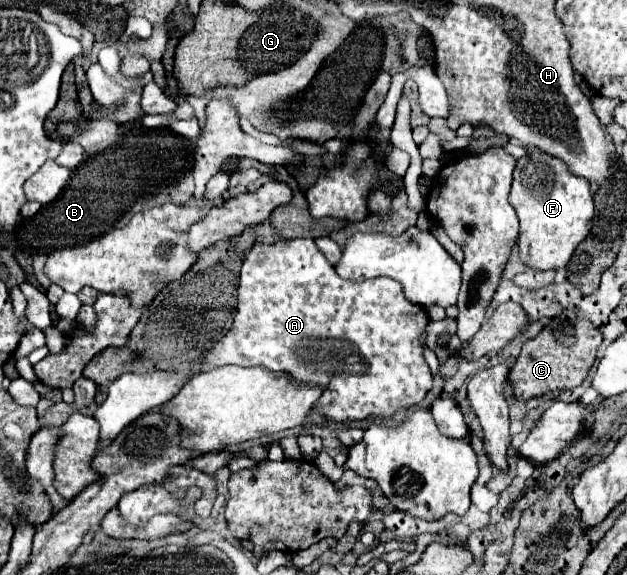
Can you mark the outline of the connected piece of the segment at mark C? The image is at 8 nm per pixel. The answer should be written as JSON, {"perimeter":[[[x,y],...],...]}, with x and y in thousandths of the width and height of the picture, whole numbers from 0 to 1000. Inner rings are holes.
{"perimeter":[[[900,537],[893,548],[880,551],[852,590],[836,597],[833,614],[826,617],[810,656],[820,690],[826,697],[842,697],[877,680],[922,673],[944,638],[957,597],[960,579],[944,565],[944,558],[938,558],[925,541]]]}

